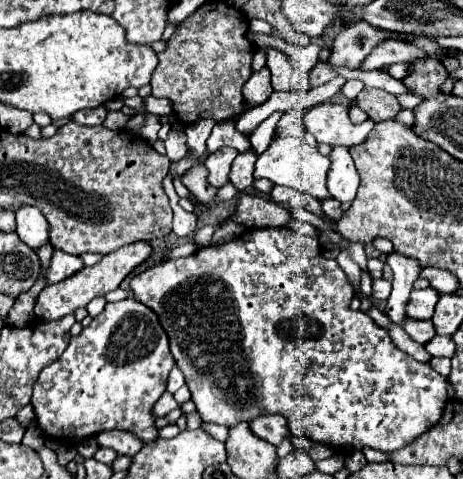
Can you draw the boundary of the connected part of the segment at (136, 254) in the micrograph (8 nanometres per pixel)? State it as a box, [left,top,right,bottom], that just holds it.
[35,241,151,321]

